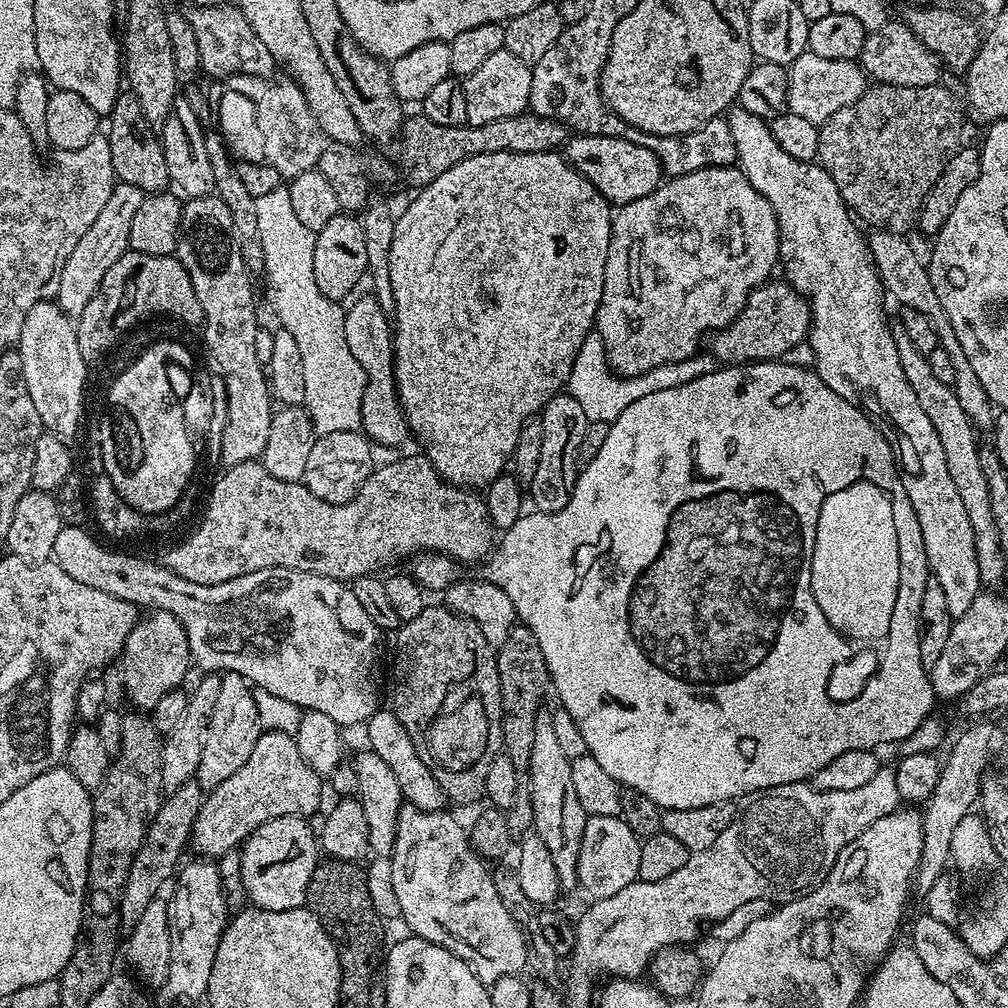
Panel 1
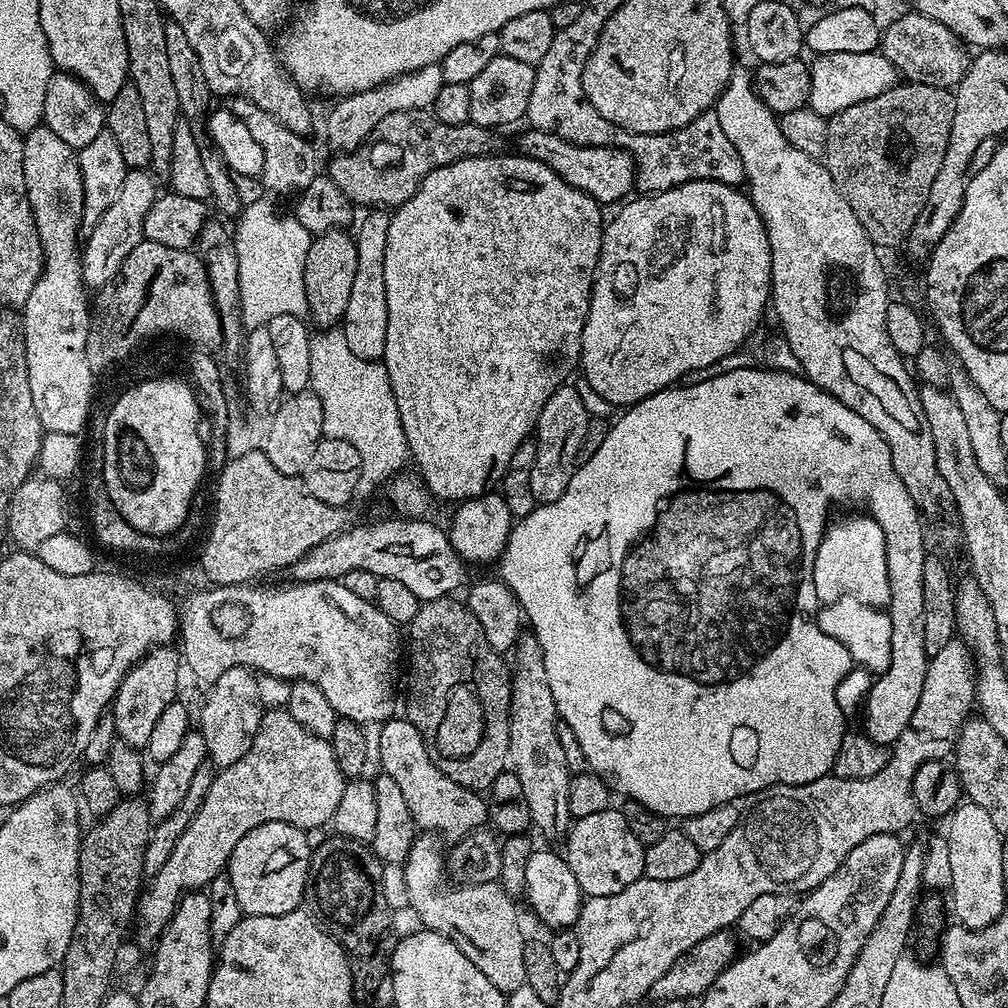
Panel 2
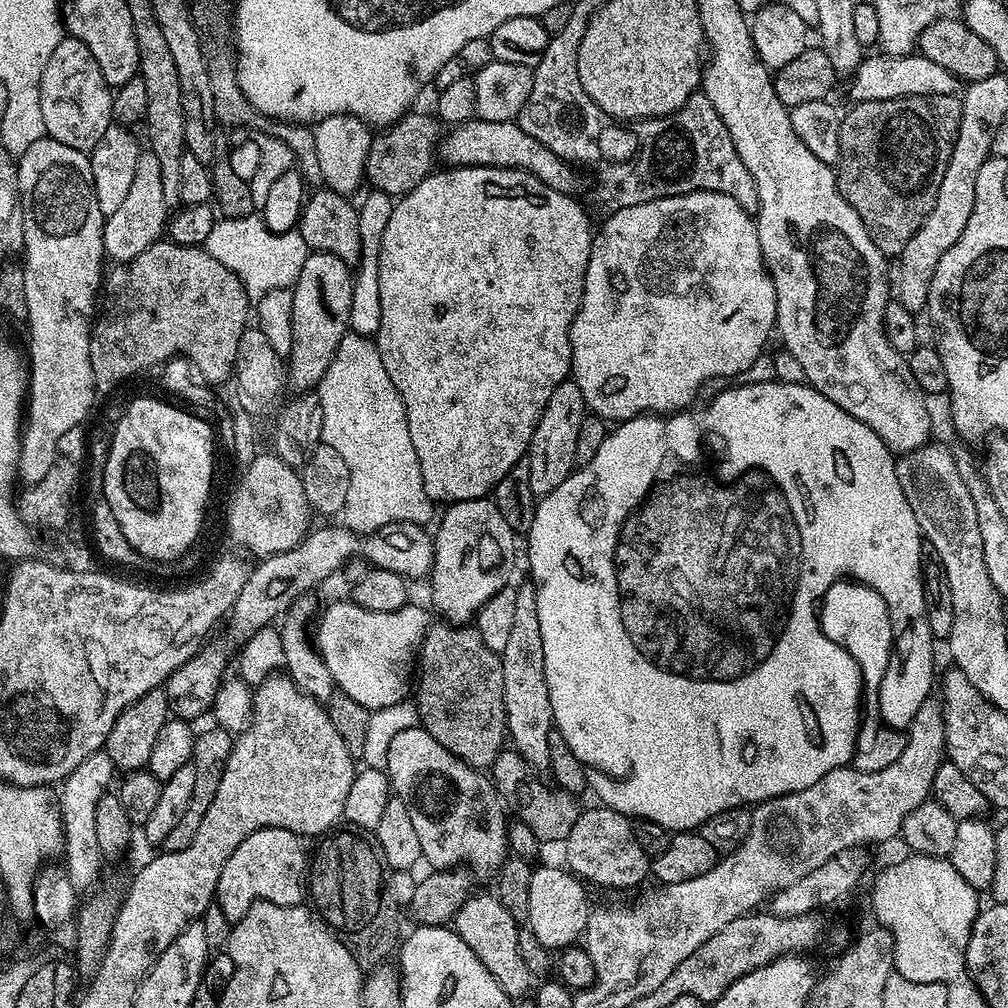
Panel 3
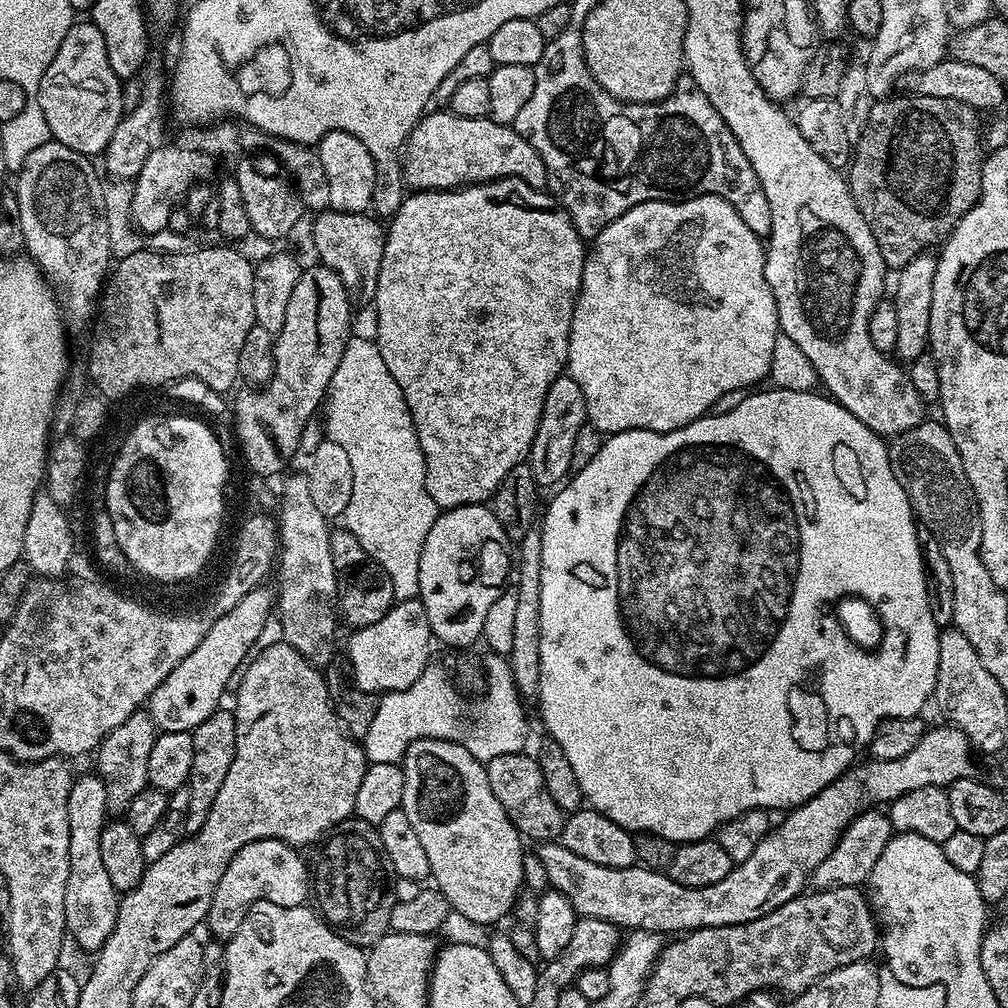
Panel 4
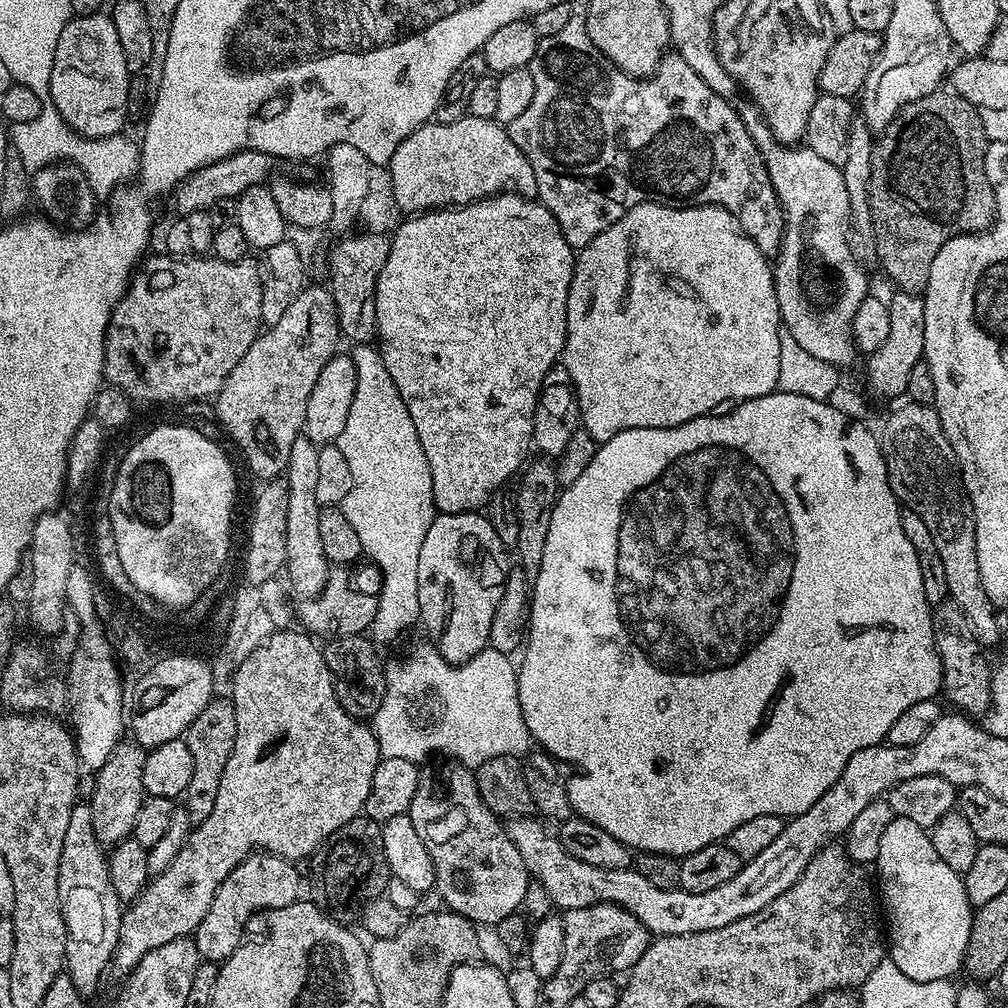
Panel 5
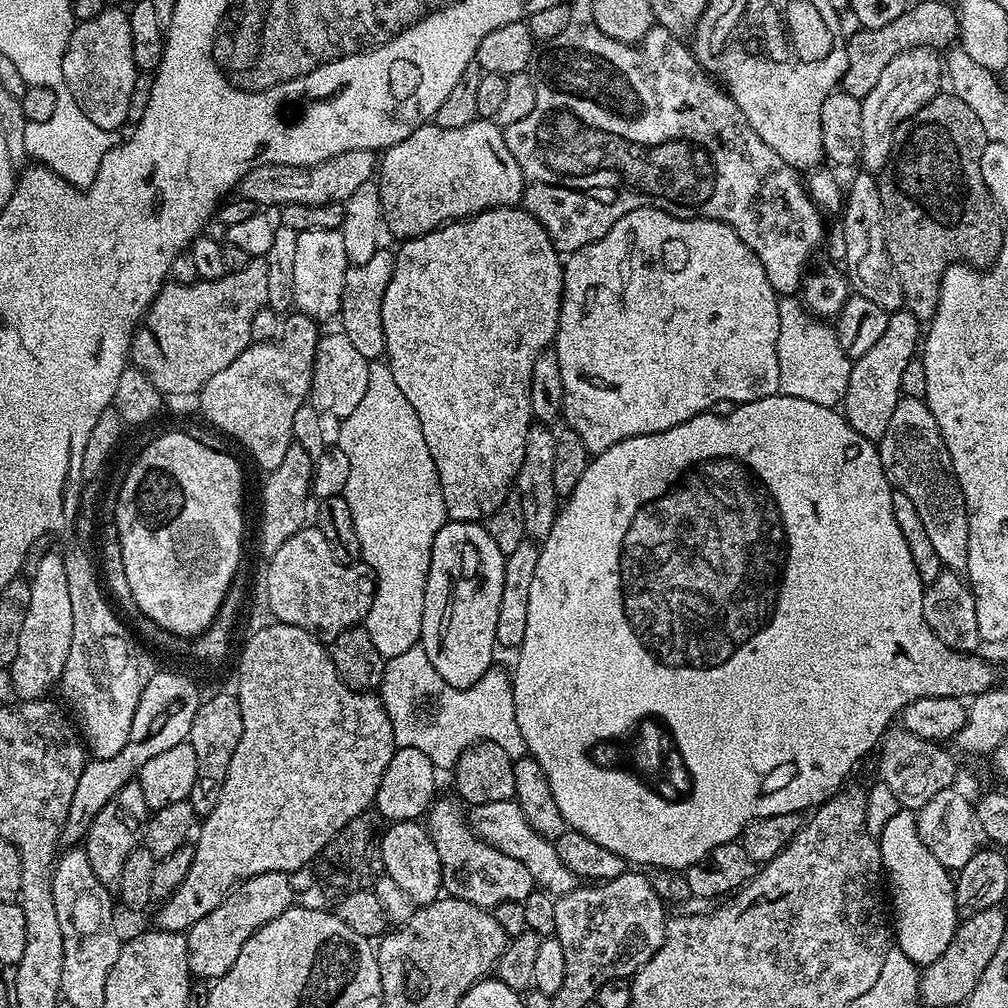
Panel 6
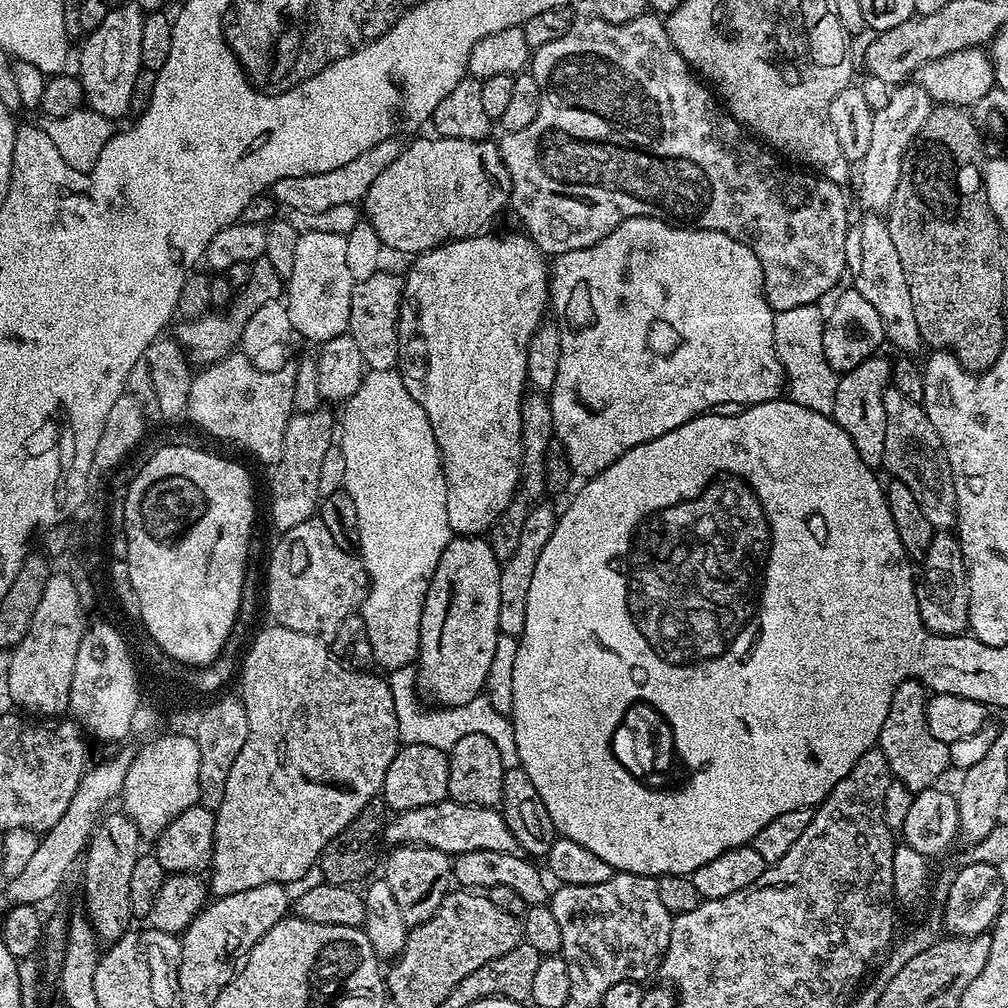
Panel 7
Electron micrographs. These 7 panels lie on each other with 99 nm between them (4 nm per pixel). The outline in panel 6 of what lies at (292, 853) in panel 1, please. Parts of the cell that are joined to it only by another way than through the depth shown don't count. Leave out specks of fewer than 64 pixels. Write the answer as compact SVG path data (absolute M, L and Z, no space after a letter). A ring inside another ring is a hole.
M287 872L258 874L237 884L217 908L210 910L206 918L198 918L198 922L194 922L194 926L188 929L188 971L197 981L219 980L222 974L226 974L226 970L230 970L230 966L234 966L242 946L246 946L246 942L259 928L278 918L278 914L287 908L293 907L292 898L294 891Z

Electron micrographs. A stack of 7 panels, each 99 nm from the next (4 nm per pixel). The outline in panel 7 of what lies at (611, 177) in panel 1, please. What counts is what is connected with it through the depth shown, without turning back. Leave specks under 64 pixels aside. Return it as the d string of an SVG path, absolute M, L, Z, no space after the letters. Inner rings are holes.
M431 138L405 143L402 154L374 178L374 186L365 194L362 212L372 224L385 249L419 254L428 252L449 240L461 240L485 231L484 228L503 208L507 209L512 195L510 174L502 162L500 145L495 139L463 140L462 138Z

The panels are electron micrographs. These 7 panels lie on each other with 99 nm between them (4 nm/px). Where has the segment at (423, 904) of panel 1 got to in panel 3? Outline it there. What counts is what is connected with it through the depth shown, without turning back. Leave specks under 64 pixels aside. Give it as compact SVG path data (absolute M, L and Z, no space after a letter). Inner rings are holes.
M473 894L458 910L454 921L454 930L478 954L478 962L494 974L494 982L506 990L506 994L513 998L524 998L529 995L534 984L534 977L530 970L526 970L526 962L522 962L522 950L518 950L518 934L520 928L514 918L510 916L510 911L495 895L479 896Z

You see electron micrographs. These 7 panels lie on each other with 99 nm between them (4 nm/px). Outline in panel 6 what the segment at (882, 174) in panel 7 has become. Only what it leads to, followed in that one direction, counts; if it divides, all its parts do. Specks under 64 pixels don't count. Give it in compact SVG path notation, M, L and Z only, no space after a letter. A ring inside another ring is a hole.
M911 48L894 58L882 70L882 78L862 97L862 150L859 163L863 171L880 174L888 167L892 158L894 134L903 120L909 120L915 112L922 110L926 102L940 95L942 85L942 56L931 48Z

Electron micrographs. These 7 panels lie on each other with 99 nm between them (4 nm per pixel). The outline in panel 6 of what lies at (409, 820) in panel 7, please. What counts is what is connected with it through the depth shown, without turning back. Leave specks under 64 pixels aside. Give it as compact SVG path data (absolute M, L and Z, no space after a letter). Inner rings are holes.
M515 799L471 805L470 823L479 839L522 862L522 866L530 870L530 878L537 889L549 892L555 898L565 896L578 887L578 877L568 869L566 862L562 862L562 858L558 858L555 843L542 838L542 834L538 834L534 826L526 822L526 814L522 814L522 806Z

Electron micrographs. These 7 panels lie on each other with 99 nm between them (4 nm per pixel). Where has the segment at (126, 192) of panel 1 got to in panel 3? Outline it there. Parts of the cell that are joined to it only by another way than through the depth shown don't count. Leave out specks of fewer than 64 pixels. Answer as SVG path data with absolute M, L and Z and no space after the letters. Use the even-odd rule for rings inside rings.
M141 151L138 167L134 169L134 182L126 199L114 214L110 214L104 222L104 254L109 261L117 265L127 264L138 258L142 250L157 243L165 235L166 221L169 219L170 209L166 206L162 194L162 174L159 172L158 158L149 151Z

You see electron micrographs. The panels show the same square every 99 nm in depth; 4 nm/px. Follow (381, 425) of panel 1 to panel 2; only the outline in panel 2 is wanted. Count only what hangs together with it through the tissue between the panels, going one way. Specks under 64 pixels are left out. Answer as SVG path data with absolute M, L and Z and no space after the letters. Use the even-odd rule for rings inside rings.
M372 210L354 232L358 250L358 270L350 289L350 299L342 321L342 331L350 350L358 358L380 360L386 350L386 234L390 234L390 216L384 210Z

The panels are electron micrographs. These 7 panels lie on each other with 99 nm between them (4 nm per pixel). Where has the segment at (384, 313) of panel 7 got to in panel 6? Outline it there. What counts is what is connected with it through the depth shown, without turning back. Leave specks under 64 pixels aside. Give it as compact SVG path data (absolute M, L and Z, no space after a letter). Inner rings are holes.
M378 248L368 262L349 267L342 290L342 302L338 313L339 327L345 336L350 338L351 345L362 354L363 358L371 362L379 361L385 355L382 298L386 294L386 286L390 286L395 265L395 251Z

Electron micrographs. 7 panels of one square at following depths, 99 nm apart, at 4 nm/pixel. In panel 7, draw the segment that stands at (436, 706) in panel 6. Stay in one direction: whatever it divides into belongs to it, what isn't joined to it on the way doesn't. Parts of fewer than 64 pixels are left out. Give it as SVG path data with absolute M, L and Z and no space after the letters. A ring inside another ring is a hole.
M411 666L393 669L387 677L394 698L395 716L398 718L399 736L404 744L434 746L435 749L449 751L469 734L484 734L498 746L504 760L505 769L517 768L521 765L518 758L517 743L514 742L512 723L509 717L498 712L484 696L479 696L460 707L446 708L443 706L428 710L418 698L418 674Z

